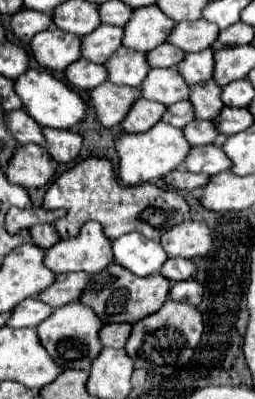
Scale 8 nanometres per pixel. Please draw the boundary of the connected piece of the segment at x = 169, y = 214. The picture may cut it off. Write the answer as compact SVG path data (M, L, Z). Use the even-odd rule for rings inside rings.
M86 158L78 162L74 168L64 172L46 192L44 196L44 208L56 210L66 208L68 216L60 218L56 222L56 230L62 238L76 236L80 232L80 226L90 220L98 220L104 226L104 234L110 240L116 240L122 234L128 232L140 232L150 240L160 240L160 236L170 230L172 226L186 220L188 204L186 200L172 192L162 190L156 184L138 184L138 186L124 186L110 160L106 158Z

